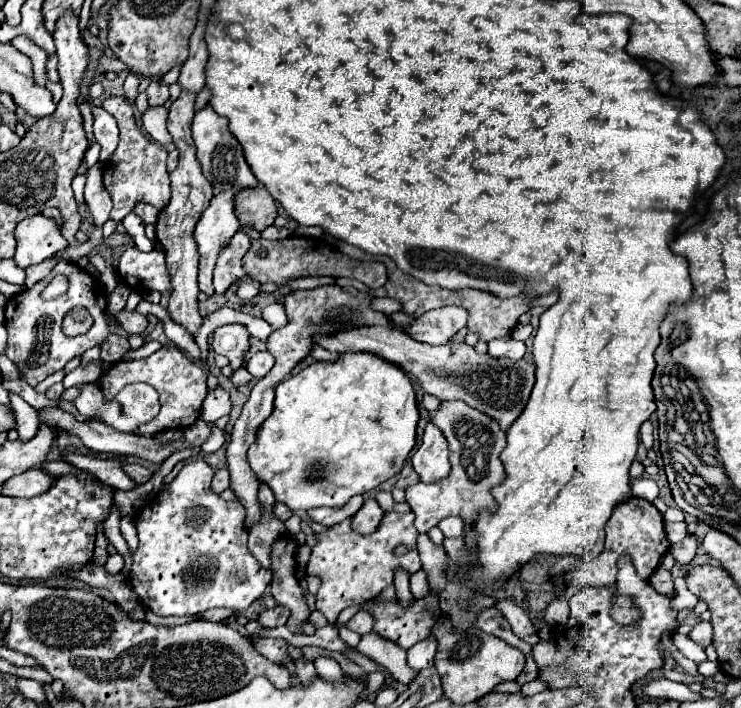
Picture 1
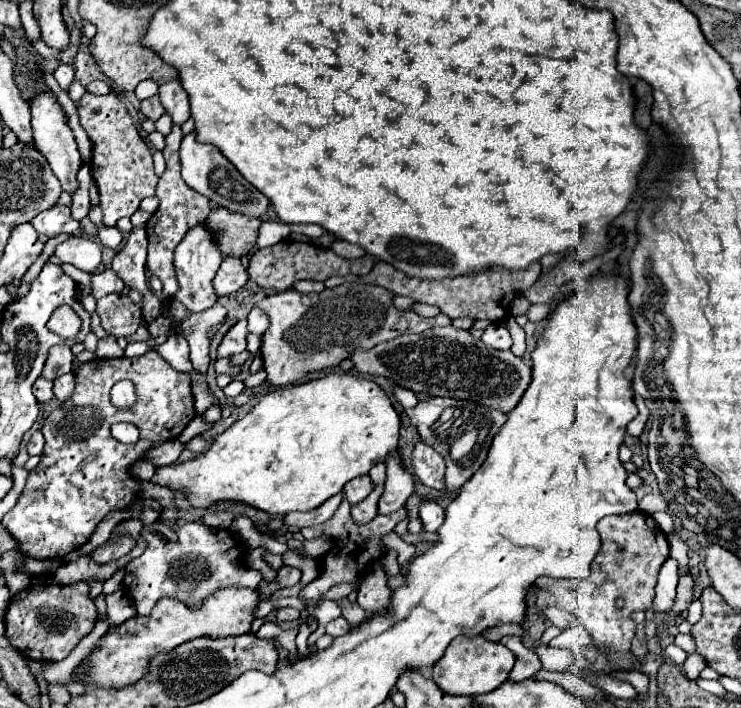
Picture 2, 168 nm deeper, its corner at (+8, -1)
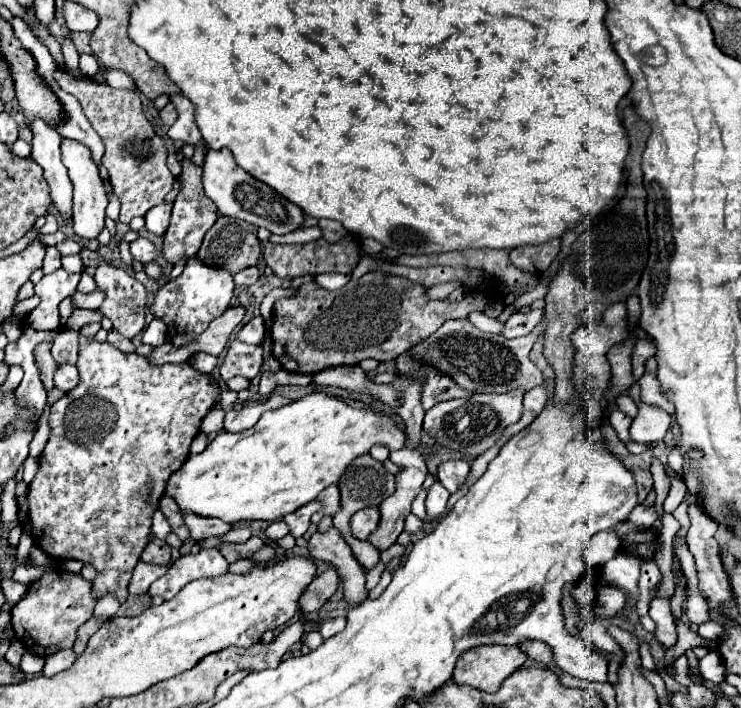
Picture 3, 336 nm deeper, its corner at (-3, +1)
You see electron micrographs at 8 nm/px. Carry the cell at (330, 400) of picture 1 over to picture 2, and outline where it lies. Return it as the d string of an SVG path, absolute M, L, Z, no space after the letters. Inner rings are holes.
M329 373L307 385L283 387L263 395L243 419L217 435L205 453L175 467L157 467L151 483L179 491L197 509L209 509L219 501L235 501L265 511L271 517L291 511L311 511L331 495L341 493L347 481L367 475L377 461L385 461L397 449L399 427L399 415L377 383L363 377Z

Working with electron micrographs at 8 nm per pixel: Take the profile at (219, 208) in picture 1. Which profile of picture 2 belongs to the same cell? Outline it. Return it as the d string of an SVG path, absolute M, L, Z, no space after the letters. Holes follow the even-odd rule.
M201 223L201 225L193 227L175 249L173 265L175 265L175 273L177 273L177 281L179 281L179 291L173 295L173 299L183 303L185 309L191 313L199 313L199 311L205 311L211 305L215 305L217 293L213 289L213 277L215 277L221 261L223 261L223 257L217 251L215 241L209 237L209 231L205 229L205 225Z

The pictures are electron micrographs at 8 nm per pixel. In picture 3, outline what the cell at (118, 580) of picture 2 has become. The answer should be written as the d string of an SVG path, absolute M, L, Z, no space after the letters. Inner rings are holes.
M108 593L108 595L104 595L104 597L98 599L94 615L102 617L102 619L108 619L108 617L114 617L114 613L118 611L118 607L120 607L120 601L116 599L116 595Z

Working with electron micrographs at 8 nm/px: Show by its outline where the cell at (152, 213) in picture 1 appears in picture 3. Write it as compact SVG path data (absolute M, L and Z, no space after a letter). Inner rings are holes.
M168 203L152 207L144 217L146 229L156 235L164 235L164 231L168 229L168 223L170 223L170 211L172 211L172 205L168 205Z

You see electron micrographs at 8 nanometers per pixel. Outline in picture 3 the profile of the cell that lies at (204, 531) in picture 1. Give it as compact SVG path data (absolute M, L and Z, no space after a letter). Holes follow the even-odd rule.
M204 549L198 555L178 557L168 571L150 585L150 597L172 599L186 583L202 577L220 577L228 573L228 561L218 549Z

